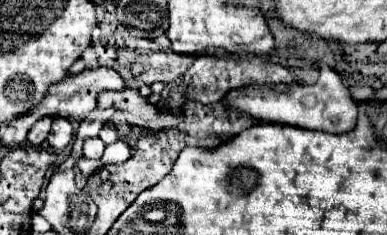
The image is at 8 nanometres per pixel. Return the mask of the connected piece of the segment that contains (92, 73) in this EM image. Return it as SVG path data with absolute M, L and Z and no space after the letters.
M94 68L82 70L76 76L64 78L64 82L56 82L48 88L48 94L56 96L60 102L60 110L70 116L80 116L96 108L100 90L120 90L124 88L124 80L112 68Z

